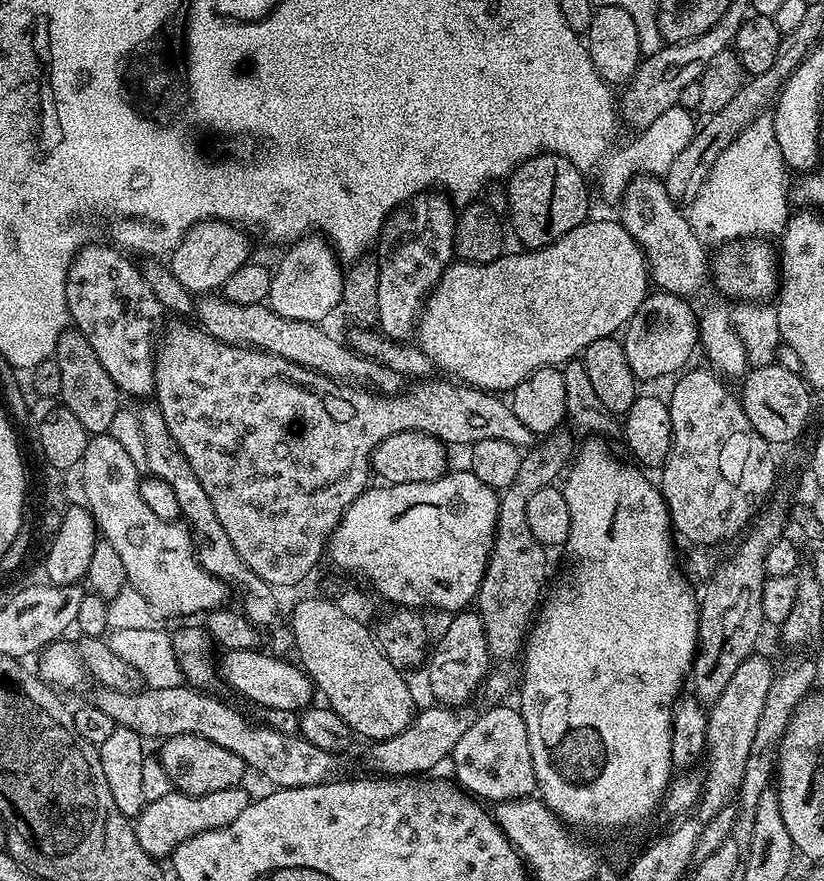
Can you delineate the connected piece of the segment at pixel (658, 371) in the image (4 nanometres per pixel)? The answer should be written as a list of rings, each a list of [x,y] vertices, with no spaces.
[[[659,290],[644,297],[642,306],[638,306],[622,332],[626,362],[630,362],[630,370],[640,382],[679,373],[692,351],[697,351],[699,339],[700,326],[693,305],[683,296]]]

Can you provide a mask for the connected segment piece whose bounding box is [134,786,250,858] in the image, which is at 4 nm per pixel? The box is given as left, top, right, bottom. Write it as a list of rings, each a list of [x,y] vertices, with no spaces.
[[[244,786],[214,790],[210,794],[201,796],[191,796],[185,792],[173,790],[162,798],[145,803],[140,815],[134,820],[136,837],[142,850],[146,850],[146,854],[157,858],[168,858],[177,846],[186,842],[186,838],[194,834],[202,834],[206,830],[218,830],[234,822],[234,818],[238,818],[238,814],[246,810],[249,802],[250,795],[248,796]]]

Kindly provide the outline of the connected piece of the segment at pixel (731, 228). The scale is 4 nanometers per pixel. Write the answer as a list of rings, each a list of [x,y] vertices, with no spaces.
[[[763,114],[750,122],[721,152],[712,166],[708,195],[720,207],[710,218],[710,236],[718,244],[768,238],[779,233],[790,215],[790,176],[775,138],[773,117]]]

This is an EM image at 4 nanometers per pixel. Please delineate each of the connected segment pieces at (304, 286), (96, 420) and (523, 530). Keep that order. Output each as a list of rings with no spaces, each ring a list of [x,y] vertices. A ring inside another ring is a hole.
[[[305,234],[283,249],[280,265],[275,265],[268,307],[282,318],[298,318],[298,322],[320,324],[332,311],[341,307],[345,269],[336,249],[320,234]],[[341,267],[341,268],[340,268]]]
[[[65,330],[56,343],[54,358],[62,374],[59,400],[74,413],[78,422],[82,422],[89,434],[107,433],[110,422],[114,422],[114,414],[118,414],[122,407],[122,393],[110,378],[110,374],[106,374],[102,362],[98,362],[98,354],[94,354],[90,342],[86,342],[86,338],[80,332]]]
[[[564,431],[549,434],[535,446],[529,447],[522,455],[522,466],[518,466],[514,482],[510,482],[510,486],[499,493],[500,513],[496,533],[485,564],[482,586],[474,601],[475,611],[482,618],[488,655],[493,661],[508,660],[515,652],[517,655],[546,588],[544,575],[548,572],[549,553],[538,542],[538,538],[534,538],[530,525],[526,523],[526,502],[530,502],[530,497],[537,490],[555,485],[569,467],[574,456],[573,433]]]

